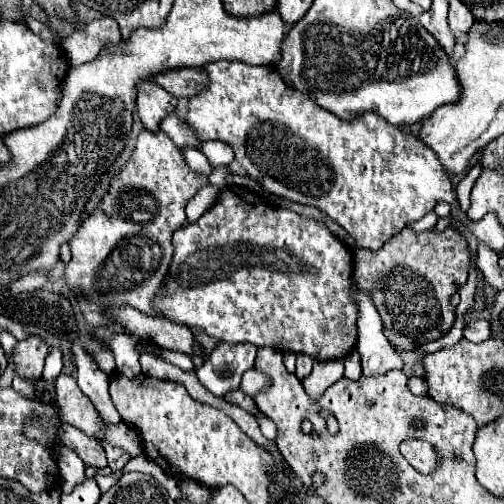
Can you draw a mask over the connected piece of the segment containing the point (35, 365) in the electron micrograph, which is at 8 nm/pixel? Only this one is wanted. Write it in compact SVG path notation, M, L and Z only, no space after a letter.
M27 338L23 342L17 342L11 354L11 362L15 364L15 372L21 378L29 378L31 382L35 378L41 378L43 362L49 352L49 346L41 338Z

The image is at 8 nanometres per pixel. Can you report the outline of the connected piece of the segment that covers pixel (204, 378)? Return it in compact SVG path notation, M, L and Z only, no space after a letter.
M225 344L213 350L209 358L205 358L197 366L197 376L205 388L209 388L217 396L225 396L239 388L241 376L245 370L253 368L257 347L251 344Z

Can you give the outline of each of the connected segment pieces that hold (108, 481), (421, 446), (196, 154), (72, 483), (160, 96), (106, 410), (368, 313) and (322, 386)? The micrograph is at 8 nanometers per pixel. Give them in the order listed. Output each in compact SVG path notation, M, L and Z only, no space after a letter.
M117 470L117 472L111 472L109 476L101 476L101 474L97 474L97 476L95 476L95 480L99 482L101 490L103 490L103 492L107 492L107 490L109 490L109 486L111 486L111 484L115 484L115 482L117 482L117 480L121 478L121 474L123 474L123 470Z
M409 439L399 444L399 450L415 470L419 470L423 474L431 474L431 470L435 470L437 458L435 458L435 450L431 444L417 439Z
M184 147L182 152L187 165L198 174L209 176L212 172L212 166L210 165L207 157L198 149Z
M64 445L55 448L55 456L57 456L57 466L59 466L61 490L69 494L73 492L77 484L82 483L86 478L85 464L73 450Z
M141 82L137 90L137 114L145 130L159 132L161 120L177 108L177 98L161 86L155 86L155 82Z
M81 344L73 346L73 360L77 366L77 384L81 392L91 398L101 418L105 422L121 422L121 416L109 398L109 376L103 370L95 368Z
M355 290L353 298L359 306L359 338L355 350L361 356L363 376L379 376L391 370L401 370L403 360L399 352L387 342L379 312L375 310L371 298L367 298L367 294L363 294L361 290Z
M331 360L331 362L315 362L313 372L303 380L303 386L313 400L321 398L323 392L335 384L339 378L343 378L343 360Z

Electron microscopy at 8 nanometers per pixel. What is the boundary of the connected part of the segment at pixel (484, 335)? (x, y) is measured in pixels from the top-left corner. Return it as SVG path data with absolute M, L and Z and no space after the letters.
M471 320L471 322L465 326L463 336L465 336L467 340L471 340L471 342L483 342L483 340L493 338L489 320Z

